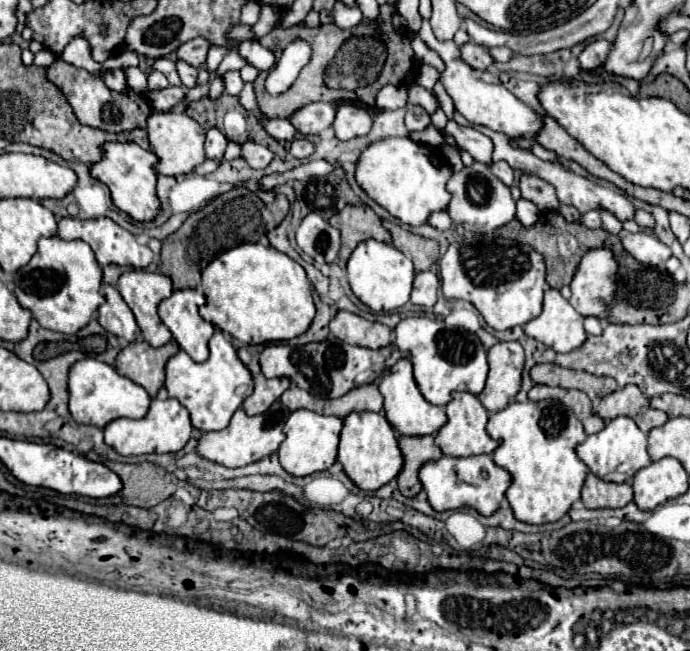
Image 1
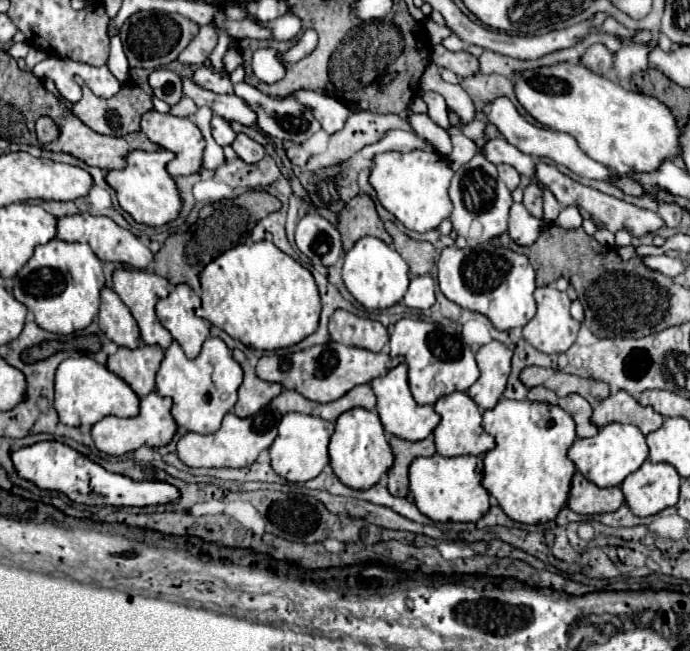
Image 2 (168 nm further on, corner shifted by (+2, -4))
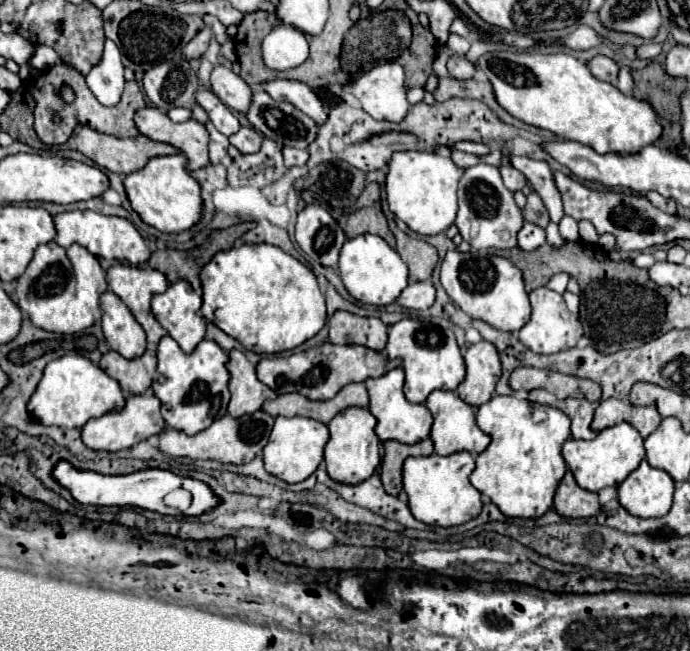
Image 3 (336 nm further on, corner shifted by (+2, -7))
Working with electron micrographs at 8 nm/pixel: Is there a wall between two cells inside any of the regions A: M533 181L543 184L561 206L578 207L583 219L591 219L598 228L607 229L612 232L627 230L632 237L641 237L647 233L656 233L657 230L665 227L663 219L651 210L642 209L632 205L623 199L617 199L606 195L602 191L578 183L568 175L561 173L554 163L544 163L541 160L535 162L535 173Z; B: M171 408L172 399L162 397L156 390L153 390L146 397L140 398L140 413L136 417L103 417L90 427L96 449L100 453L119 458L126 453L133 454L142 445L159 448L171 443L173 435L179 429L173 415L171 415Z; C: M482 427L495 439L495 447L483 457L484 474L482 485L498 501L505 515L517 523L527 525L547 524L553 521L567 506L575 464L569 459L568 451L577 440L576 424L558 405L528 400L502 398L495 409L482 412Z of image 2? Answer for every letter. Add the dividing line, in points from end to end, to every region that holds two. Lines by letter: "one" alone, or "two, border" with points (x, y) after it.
A: one
B: one
C: one

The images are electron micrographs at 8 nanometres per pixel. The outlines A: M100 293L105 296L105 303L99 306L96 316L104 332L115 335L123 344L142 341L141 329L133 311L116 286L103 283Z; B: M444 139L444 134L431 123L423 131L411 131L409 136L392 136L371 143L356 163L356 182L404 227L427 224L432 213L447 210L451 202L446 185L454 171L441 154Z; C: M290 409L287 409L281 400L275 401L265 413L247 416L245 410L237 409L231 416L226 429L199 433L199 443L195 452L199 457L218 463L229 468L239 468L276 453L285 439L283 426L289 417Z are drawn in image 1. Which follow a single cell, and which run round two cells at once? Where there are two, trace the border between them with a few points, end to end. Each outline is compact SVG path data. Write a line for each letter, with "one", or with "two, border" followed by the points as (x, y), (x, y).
A: one
B: two, border (408, 136), (420, 144), (440, 149)
C: one

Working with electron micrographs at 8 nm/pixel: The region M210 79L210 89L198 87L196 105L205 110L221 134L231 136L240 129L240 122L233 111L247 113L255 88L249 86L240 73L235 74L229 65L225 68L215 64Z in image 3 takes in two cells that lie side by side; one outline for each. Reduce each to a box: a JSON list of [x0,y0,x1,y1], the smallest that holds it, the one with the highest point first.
[[210,63,255,113],[196,86,240,136]]

